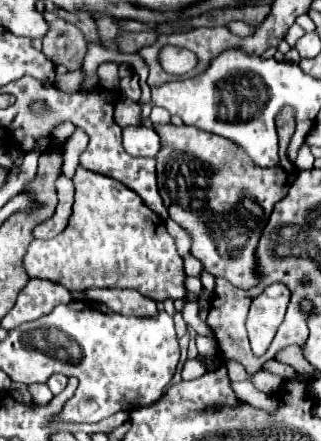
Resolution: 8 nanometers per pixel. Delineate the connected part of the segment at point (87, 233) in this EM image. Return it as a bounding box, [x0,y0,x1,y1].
[22,166,186,302]

